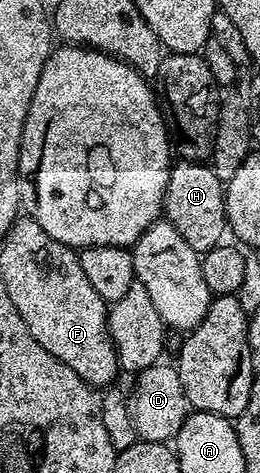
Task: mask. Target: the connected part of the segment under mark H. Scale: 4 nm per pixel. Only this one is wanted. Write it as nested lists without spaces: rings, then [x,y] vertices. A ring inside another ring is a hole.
[[[178,159],[170,167],[163,216],[175,226],[175,230],[179,230],[179,234],[183,234],[183,242],[198,254],[211,250],[226,239],[225,190],[222,180],[208,163]]]

